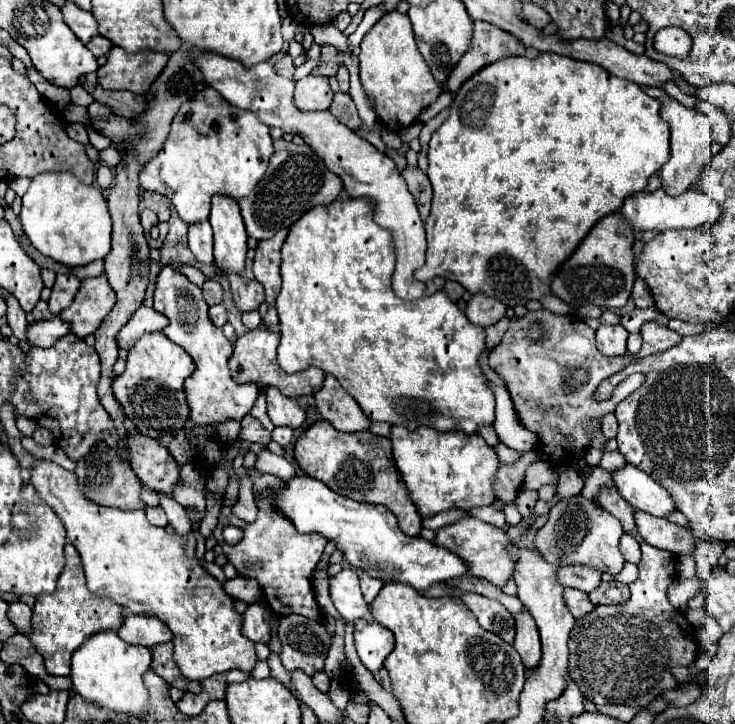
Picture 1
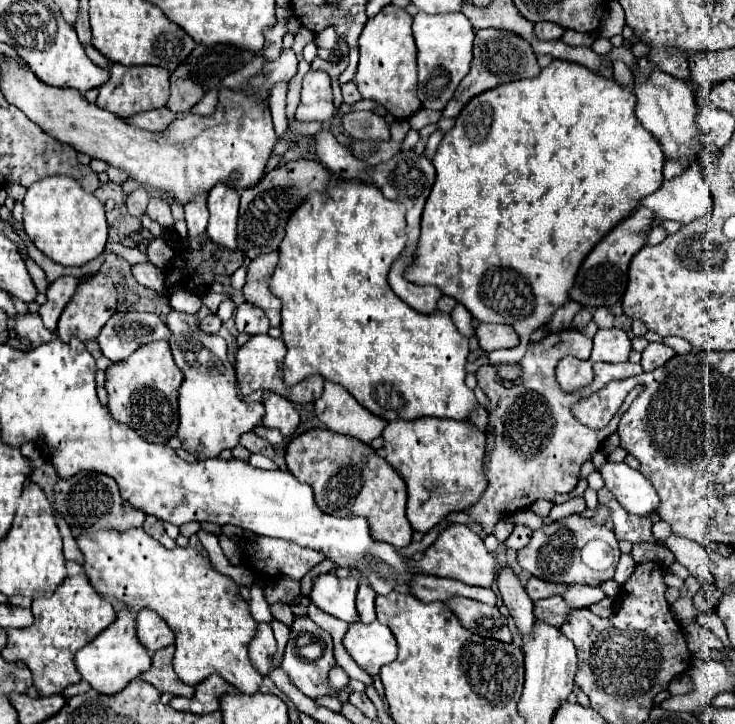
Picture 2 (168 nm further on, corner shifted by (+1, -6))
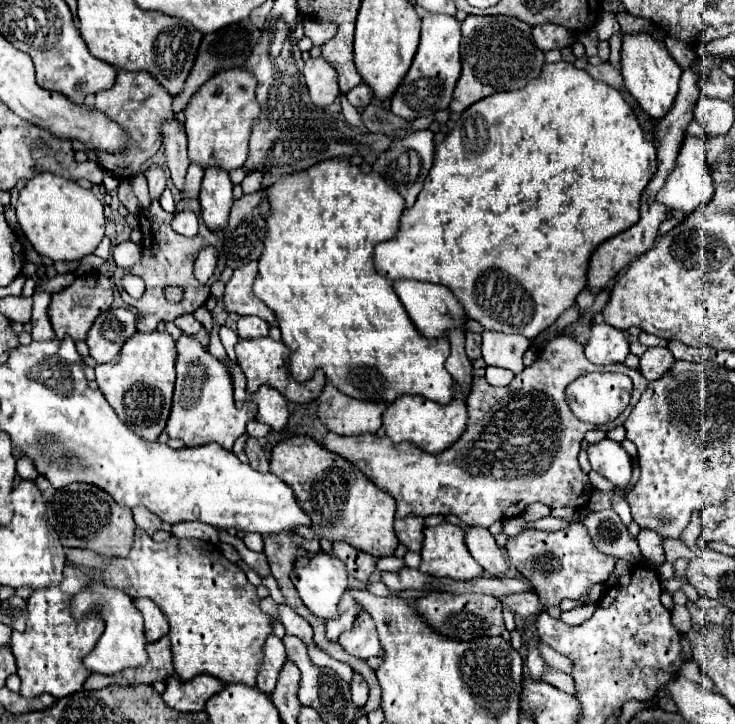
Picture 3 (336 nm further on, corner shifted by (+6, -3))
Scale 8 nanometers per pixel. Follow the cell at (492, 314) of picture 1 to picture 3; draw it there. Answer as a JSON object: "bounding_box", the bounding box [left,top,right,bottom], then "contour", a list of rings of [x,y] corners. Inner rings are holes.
{"bounding_box":[482,332,532,374],"contour":[[[484,332],[482,334],[482,358],[488,366],[500,366],[518,374],[524,370],[522,356],[532,346],[532,342],[520,334],[498,334]]]}

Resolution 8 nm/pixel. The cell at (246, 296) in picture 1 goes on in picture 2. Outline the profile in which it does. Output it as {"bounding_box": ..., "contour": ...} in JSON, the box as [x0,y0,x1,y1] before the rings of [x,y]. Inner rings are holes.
{"bounding_box":[235,301,269,335],"contour":[[[243,301],[235,309],[235,327],[237,327],[237,331],[245,331],[249,335],[259,335],[259,333],[267,333],[269,319],[265,319],[265,313],[261,311],[261,307],[255,307],[255,305]]]}

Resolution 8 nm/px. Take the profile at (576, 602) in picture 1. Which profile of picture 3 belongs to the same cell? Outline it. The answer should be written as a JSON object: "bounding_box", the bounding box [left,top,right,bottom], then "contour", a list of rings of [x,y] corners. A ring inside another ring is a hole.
{"bounding_box":[500,592,544,618],"contour":[[[518,592],[510,596],[502,596],[500,600],[504,606],[508,606],[512,612],[518,612],[518,616],[522,618],[530,618],[544,608],[536,598],[536,592]]]}

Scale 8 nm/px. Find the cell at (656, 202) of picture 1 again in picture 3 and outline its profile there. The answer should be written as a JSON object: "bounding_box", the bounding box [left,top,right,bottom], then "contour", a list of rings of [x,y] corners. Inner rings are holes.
{"bounding_box":[656,134,714,214],"contour":[[[686,134],[680,154],[678,154],[678,160],[676,160],[676,168],[670,172],[670,176],[668,176],[666,184],[662,186],[662,190],[658,192],[656,200],[666,204],[668,208],[680,208],[684,214],[690,214],[696,208],[700,208],[702,204],[706,204],[712,196],[714,196],[714,178],[712,178],[710,166],[706,162],[704,140],[698,136]]]}

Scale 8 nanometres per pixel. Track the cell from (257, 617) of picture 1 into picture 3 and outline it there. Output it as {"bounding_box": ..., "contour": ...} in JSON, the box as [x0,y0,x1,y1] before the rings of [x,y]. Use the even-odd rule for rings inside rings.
{"bounding_box":[256,634,286,694],"contour":[[[274,634],[268,636],[268,640],[264,644],[264,664],[260,668],[258,682],[256,682],[256,688],[260,692],[270,694],[274,690],[278,674],[280,674],[284,662],[286,662],[286,650],[284,650],[282,640],[276,638]]]}

